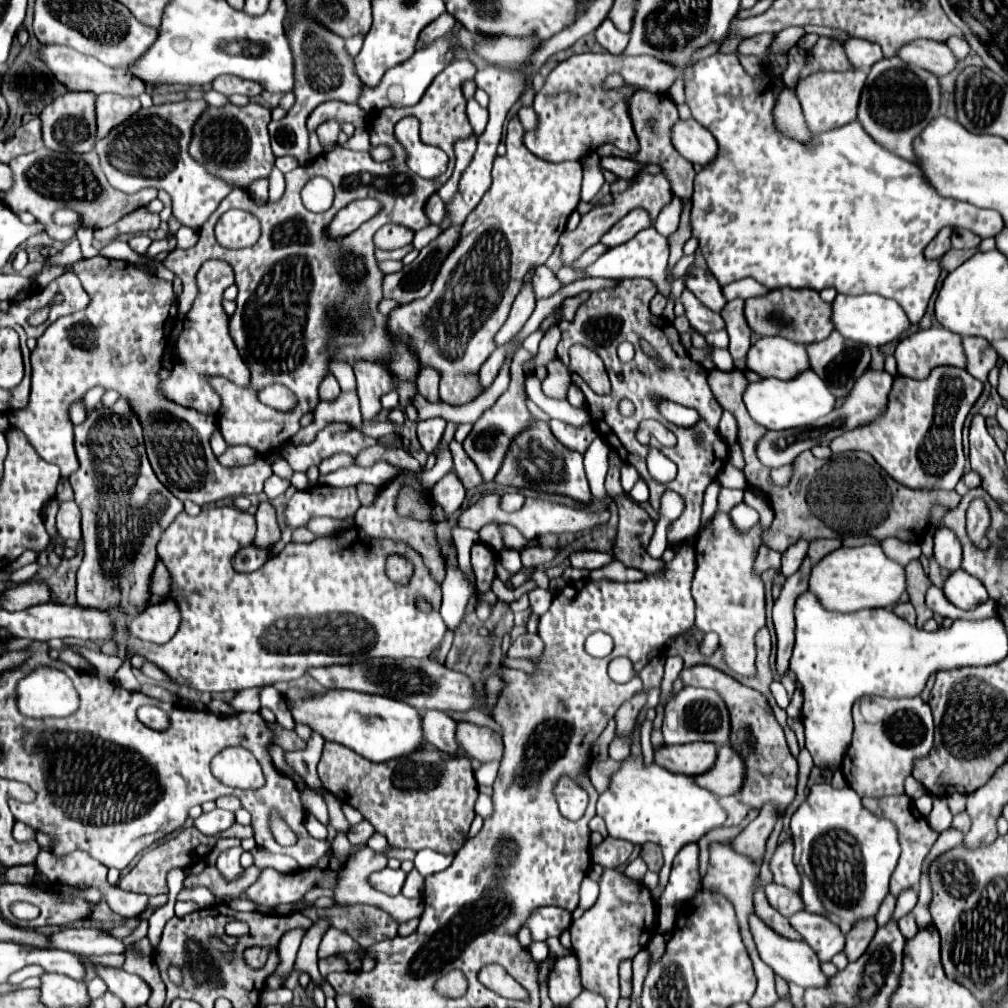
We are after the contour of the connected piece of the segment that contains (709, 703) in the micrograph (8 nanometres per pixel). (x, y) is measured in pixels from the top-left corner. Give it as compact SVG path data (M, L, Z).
M682 688L680 692L676 692L672 702L666 704L664 724L662 724L662 734L666 744L686 744L686 742L704 740L720 746L728 742L728 732L730 732L728 710L724 708L724 702L720 700L720 696L712 690Z

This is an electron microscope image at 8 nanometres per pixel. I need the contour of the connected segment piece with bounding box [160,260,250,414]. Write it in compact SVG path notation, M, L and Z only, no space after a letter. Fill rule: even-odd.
M208 260L200 268L196 280L198 296L184 318L182 334L176 344L180 364L176 364L172 376L160 384L160 390L170 400L176 400L176 404L196 408L205 414L216 414L221 406L220 397L210 390L206 376L224 376L238 386L248 386L250 370L228 334L228 316L222 308L222 294L230 284L234 284L232 268L220 260Z

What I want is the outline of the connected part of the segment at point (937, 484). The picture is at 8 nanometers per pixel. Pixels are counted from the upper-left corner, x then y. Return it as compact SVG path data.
M938 366L926 380L896 376L884 416L830 442L834 454L842 450L866 450L900 484L908 488L954 490L964 474L962 426L982 394L982 382L956 366Z

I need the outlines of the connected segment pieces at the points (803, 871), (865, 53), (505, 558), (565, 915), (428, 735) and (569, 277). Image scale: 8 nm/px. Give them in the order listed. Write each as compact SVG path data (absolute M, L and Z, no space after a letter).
M814 784L808 798L792 814L790 828L806 910L830 918L844 934L856 920L876 916L900 856L896 826L868 812L852 788L836 790L830 784Z
M848 38L846 42L842 42L842 48L846 50L848 60L852 60L850 64L854 64L856 68L870 68L872 64L884 58L880 46L864 38Z
M502 550L498 554L500 558L500 564L510 572L510 574L516 574L520 568L522 568L522 562L520 562L520 552L516 550Z
M558 906L536 908L528 918L526 926L532 932L534 940L546 940L550 936L560 936L572 924L572 912Z
M426 710L422 714L422 736L432 742L438 750L448 754L466 754L454 740L456 722L440 710Z
M648 228L648 230L642 230L638 232L632 240L628 240L626 244L620 244L620 246L614 246L610 248L604 256L600 256L594 264L586 266L584 270L570 270L570 268L560 268L556 272L556 278L562 286L566 284L572 284L580 278L594 278L594 276L604 276L604 278L618 278L618 280L624 280L624 278L648 278L650 282L656 284L658 292L663 294L668 300L668 304L663 312L663 318L666 320L674 320L674 304L676 300L672 300L670 296L670 282L668 282L668 254L670 254L670 248L668 248L668 238L666 236L660 236L656 232L656 228Z

